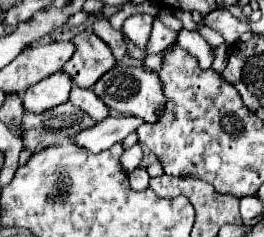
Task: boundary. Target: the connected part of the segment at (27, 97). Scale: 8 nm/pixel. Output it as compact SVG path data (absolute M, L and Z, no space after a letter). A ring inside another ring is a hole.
M63 70L57 74L51 74L39 84L33 84L23 92L23 106L25 110L31 110L31 112L49 110L51 106L57 106L69 100L71 86L73 82Z

